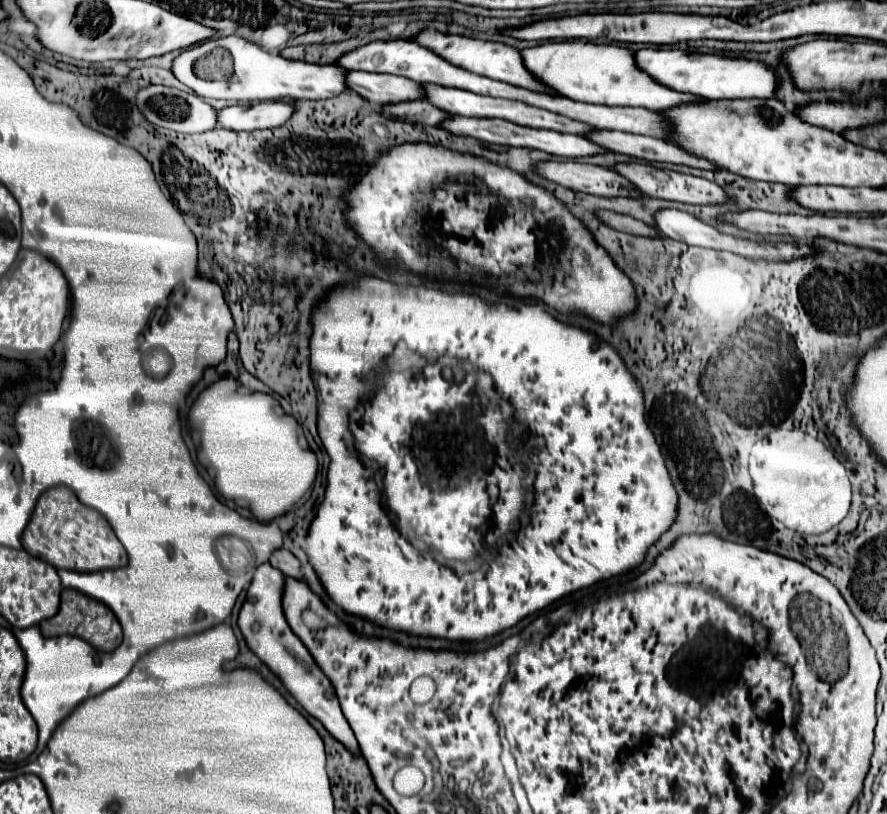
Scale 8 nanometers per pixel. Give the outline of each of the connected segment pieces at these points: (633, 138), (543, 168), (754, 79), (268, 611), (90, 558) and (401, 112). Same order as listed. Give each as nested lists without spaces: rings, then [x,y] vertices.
[[[600,131],[600,135],[586,135],[594,143],[600,143],[602,147],[608,147],[610,151],[624,153],[630,157],[638,157],[644,161],[660,161],[660,163],[672,163],[672,165],[686,165],[706,171],[718,171],[720,167],[704,157],[698,157],[682,147],[676,147],[668,141],[644,137],[644,135],[632,135],[622,131]]]
[[[548,161],[538,165],[538,173],[554,183],[582,193],[592,193],[600,197],[644,197],[644,193],[634,183],[608,167],[596,167],[578,161]]]
[[[640,49],[636,61],[660,83],[676,87],[676,91],[694,91],[706,99],[770,99],[776,97],[778,75],[764,61],[736,59],[724,55],[702,55],[680,49]]]
[[[264,563],[256,569],[254,581],[246,593],[246,601],[244,601],[244,605],[240,609],[240,617],[238,617],[242,635],[248,643],[248,647],[282,679],[286,689],[292,693],[292,697],[312,717],[316,717],[326,727],[326,731],[336,741],[340,741],[352,755],[360,755],[358,741],[340,711],[340,703],[336,699],[330,679],[320,671],[320,667],[316,667],[308,649],[302,645],[302,641],[292,633],[292,629],[286,623],[286,617],[282,611],[282,593],[284,593],[284,583],[286,583],[284,579],[286,579],[284,573],[274,569],[270,563]]]
[[[52,487],[40,495],[22,535],[22,545],[32,557],[40,557],[52,567],[78,573],[118,569],[128,563],[126,551],[118,543],[108,521],[96,509],[82,505],[68,487]]]
[[[428,101],[386,105],[384,107],[384,115],[396,115],[396,117],[400,117],[404,121],[426,123],[426,125],[438,125],[438,123],[444,123],[450,117],[448,111],[436,107],[434,103],[428,103]]]

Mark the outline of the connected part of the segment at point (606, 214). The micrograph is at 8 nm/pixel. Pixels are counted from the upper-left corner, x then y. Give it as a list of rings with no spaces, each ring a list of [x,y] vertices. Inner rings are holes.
[[[600,211],[600,219],[604,223],[608,223],[610,227],[616,227],[618,231],[624,231],[624,233],[642,235],[642,237],[660,237],[662,235],[656,227],[650,227],[650,225],[646,225],[634,217],[628,217],[628,215],[618,215],[612,211]]]

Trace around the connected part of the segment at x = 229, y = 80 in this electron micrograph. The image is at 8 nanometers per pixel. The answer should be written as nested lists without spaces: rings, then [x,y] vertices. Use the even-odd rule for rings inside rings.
[[[220,37],[220,39],[210,39],[208,43],[200,43],[196,47],[190,47],[184,51],[176,61],[174,61],[174,75],[188,85],[194,93],[200,97],[214,97],[214,99],[232,99],[232,101],[268,101],[268,99],[330,99],[348,89],[346,85],[346,75],[350,69],[342,65],[312,65],[304,61],[288,61],[278,53],[264,51],[262,47],[242,39],[242,37]],[[214,49],[228,49],[234,61],[232,75],[220,81],[210,81],[210,79],[200,79],[194,73],[194,65],[208,57]]]

